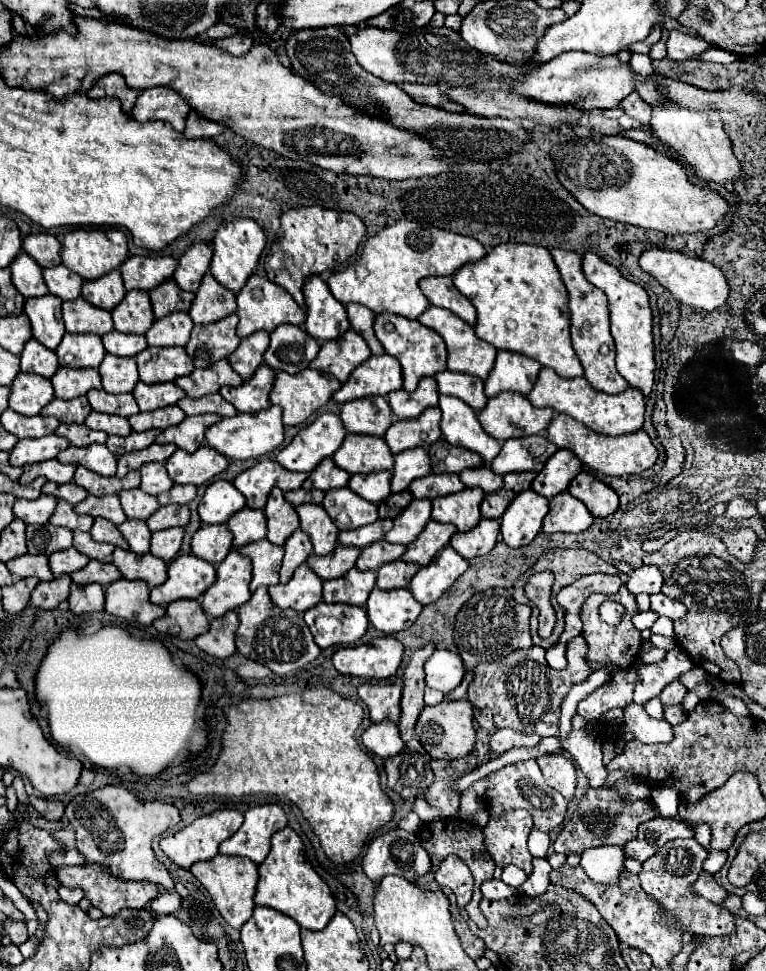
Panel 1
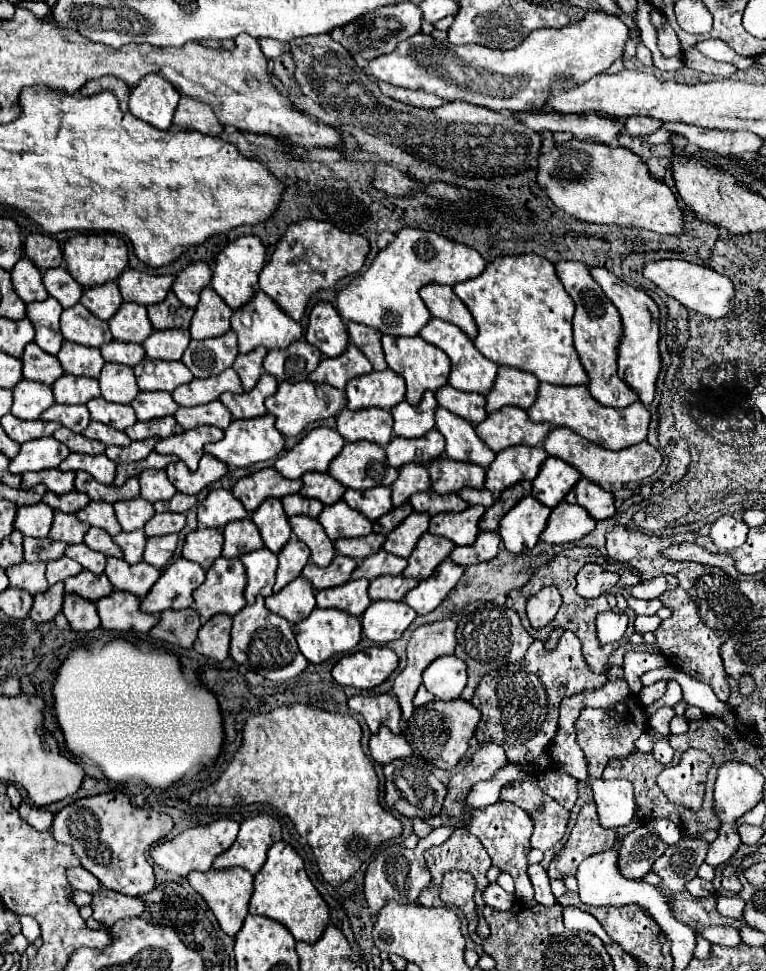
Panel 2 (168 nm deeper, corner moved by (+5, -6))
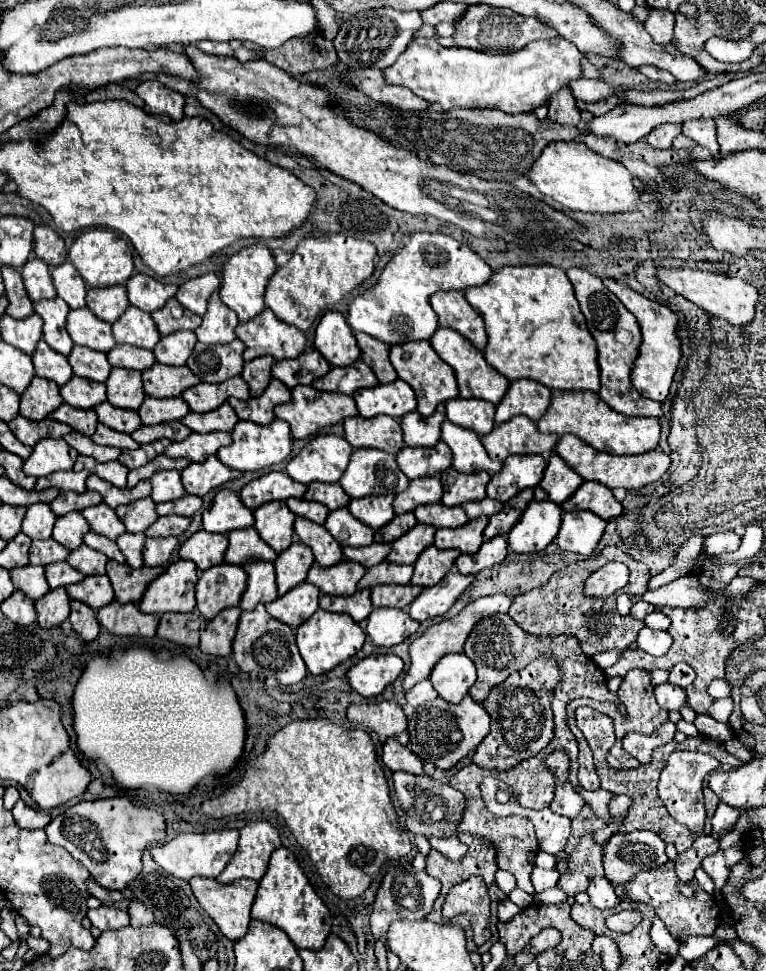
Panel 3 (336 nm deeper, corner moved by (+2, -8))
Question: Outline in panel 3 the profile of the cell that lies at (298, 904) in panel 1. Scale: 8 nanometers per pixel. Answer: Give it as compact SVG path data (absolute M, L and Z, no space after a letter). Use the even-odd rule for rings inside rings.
M279 847L273 851L269 869L267 869L265 877L259 881L251 917L277 925L279 929L283 929L289 935L289 939L299 949L313 949L313 951L321 949L331 931L331 913L329 913L327 905L313 891L311 883L305 877L301 865L297 863L293 851L289 851L287 847Z

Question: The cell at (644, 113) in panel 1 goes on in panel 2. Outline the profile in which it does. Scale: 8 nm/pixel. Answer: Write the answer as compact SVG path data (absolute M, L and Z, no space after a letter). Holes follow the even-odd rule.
M628 117L626 119L626 131L632 137L648 137L650 133L654 133L656 129L660 129L664 123L652 117Z

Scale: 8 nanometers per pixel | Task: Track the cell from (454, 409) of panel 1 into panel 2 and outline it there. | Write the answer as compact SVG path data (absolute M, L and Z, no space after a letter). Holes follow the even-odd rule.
M438 407L436 411L436 429L446 439L446 455L450 459L470 461L484 469L494 461L496 455L480 441L474 427L444 407Z

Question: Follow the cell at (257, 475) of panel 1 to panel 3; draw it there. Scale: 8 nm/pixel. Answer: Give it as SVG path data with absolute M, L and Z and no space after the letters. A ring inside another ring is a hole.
M271 471L259 479L249 481L239 497L243 501L245 507L249 507L251 511L255 511L257 507L261 507L263 503L275 501L275 499L289 499L289 497L303 497L303 493L307 491L307 485L303 483L295 483L293 479L289 479L287 473L277 473Z

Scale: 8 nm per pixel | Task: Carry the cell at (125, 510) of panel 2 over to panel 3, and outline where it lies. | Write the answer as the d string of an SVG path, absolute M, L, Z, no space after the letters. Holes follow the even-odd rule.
M151 497L133 501L125 507L125 515L123 515L123 523L127 527L129 533L139 533L145 531L151 523L157 521L157 513L155 513L155 503Z

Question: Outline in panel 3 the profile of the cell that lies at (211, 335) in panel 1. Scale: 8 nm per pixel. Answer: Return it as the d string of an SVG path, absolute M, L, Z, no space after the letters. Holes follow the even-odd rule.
M239 339L217 347L197 343L195 353L187 359L187 367L205 383L223 383L243 371L243 351L245 347Z

